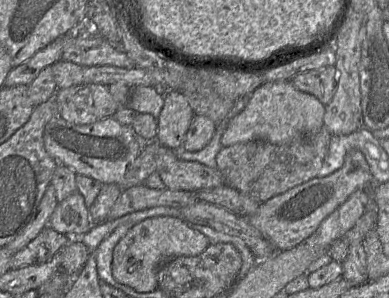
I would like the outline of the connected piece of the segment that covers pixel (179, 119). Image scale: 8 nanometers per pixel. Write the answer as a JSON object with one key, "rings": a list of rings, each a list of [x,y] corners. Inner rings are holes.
{"rings":[[[168,91],[164,94],[164,106],[157,118],[156,141],[172,150],[182,147],[194,115],[181,92]]]}

